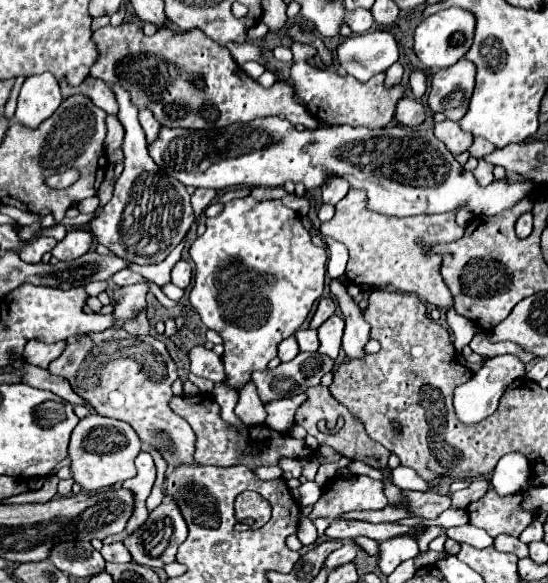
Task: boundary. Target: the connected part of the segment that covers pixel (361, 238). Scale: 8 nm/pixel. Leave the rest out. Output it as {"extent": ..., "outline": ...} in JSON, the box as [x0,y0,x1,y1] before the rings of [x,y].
{"extent":[319,190,463,308],"outline":[[[349,190],[349,194],[335,206],[335,216],[323,222],[319,234],[323,238],[333,238],[347,246],[349,262],[345,276],[357,286],[369,288],[393,288],[397,292],[407,292],[419,296],[435,308],[453,308],[453,298],[439,274],[439,254],[427,254],[431,246],[447,244],[463,236],[463,228],[455,222],[455,212],[451,214],[421,214],[409,218],[389,218],[365,208],[365,192]]]}

